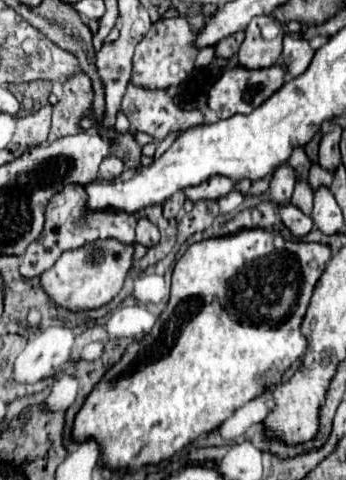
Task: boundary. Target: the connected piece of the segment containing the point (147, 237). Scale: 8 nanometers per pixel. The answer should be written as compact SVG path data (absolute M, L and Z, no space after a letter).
M139 217L139 221L137 221L137 239L135 241L145 245L147 249L151 249L159 243L159 229L149 219Z

